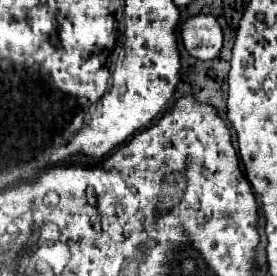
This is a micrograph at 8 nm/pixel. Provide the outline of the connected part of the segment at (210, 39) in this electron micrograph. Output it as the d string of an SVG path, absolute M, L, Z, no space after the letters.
M190 16L180 28L184 48L200 60L212 60L222 48L222 30L214 16Z

